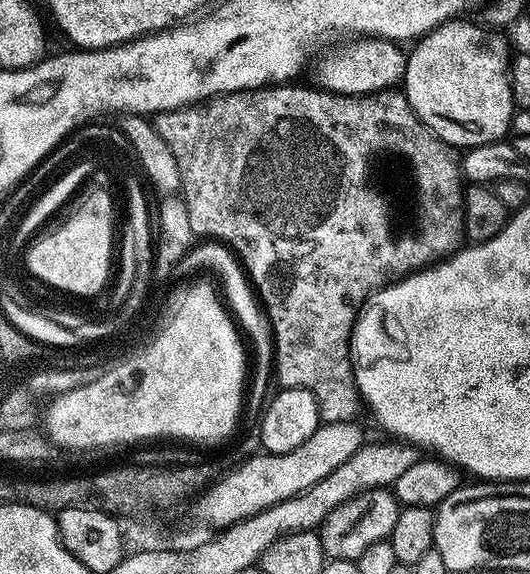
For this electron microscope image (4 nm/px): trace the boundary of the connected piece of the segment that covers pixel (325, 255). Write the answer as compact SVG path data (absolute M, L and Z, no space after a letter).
M287 82L277 86L267 86L265 88L250 88L247 92L227 92L211 96L205 103L199 102L189 104L187 108L177 108L171 112L159 112L153 117L152 123L157 128L160 137L168 144L172 155L176 158L176 165L179 166L179 182L181 184L180 196L187 204L189 225L198 238L217 238L221 243L229 246L240 257L241 263L249 276L250 283L256 289L256 295L266 309L266 315L270 317L271 326L274 329L274 372L276 380L282 388L303 388L308 390L318 399L318 418L323 424L340 422L341 420L353 421L354 415L358 411L363 411L364 401L358 392L358 387L354 381L354 361L350 355L350 334L354 330L354 319L358 316L358 310L370 298L371 292L377 292L379 288L385 288L388 284L393 284L395 280L401 280L403 276L417 273L423 269L438 264L454 256L463 247L466 236L466 198L464 195L464 175L459 157L455 149L443 142L441 138L433 132L425 122L412 110L412 106L406 100L405 91L383 90L381 92L365 92L362 96L342 96L339 92L328 92L321 87L314 88L293 88L293 83Z

